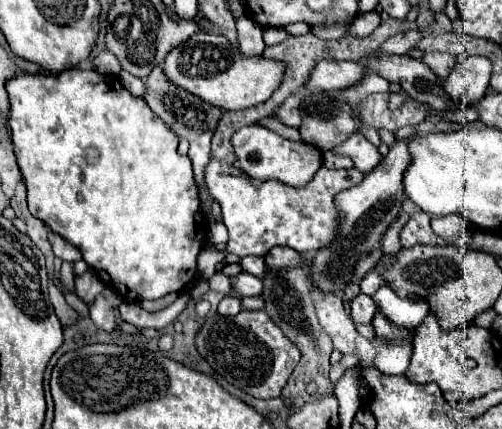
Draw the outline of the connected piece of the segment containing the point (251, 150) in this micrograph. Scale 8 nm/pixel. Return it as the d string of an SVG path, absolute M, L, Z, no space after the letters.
M251 125L251 127L243 127L239 131L233 133L231 137L231 145L235 149L235 157L237 157L237 165L253 179L279 179L287 185L299 187L299 185L307 185L307 181L311 181L311 177L317 173L317 169L323 165L323 153L313 147L307 145L303 141L289 141L283 139L281 135L261 127L261 125Z

